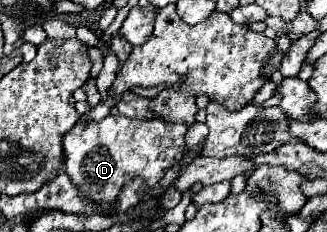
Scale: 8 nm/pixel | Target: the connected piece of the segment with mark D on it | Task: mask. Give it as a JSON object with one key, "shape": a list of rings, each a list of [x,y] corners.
{"shape":[[[108,116],[100,122],[78,120],[62,138],[66,154],[66,174],[78,184],[80,194],[90,200],[82,214],[100,212],[98,202],[112,202],[126,180],[142,176],[148,186],[160,182],[164,170],[178,164],[184,156],[186,126],[162,120],[136,120],[126,116]]]}

